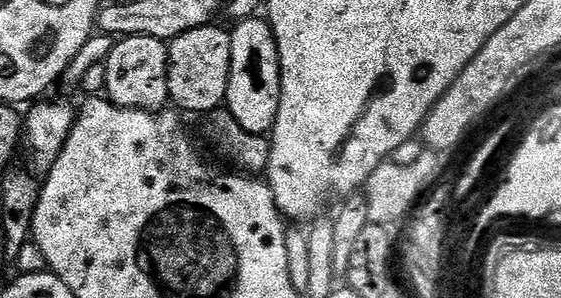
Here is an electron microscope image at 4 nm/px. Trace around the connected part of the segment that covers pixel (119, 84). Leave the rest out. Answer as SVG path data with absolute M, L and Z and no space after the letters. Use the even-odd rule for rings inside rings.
M128 36L115 41L112 52L104 63L106 68L105 97L114 105L129 110L153 110L161 112L170 102L168 68L170 48L159 38L152 36Z

